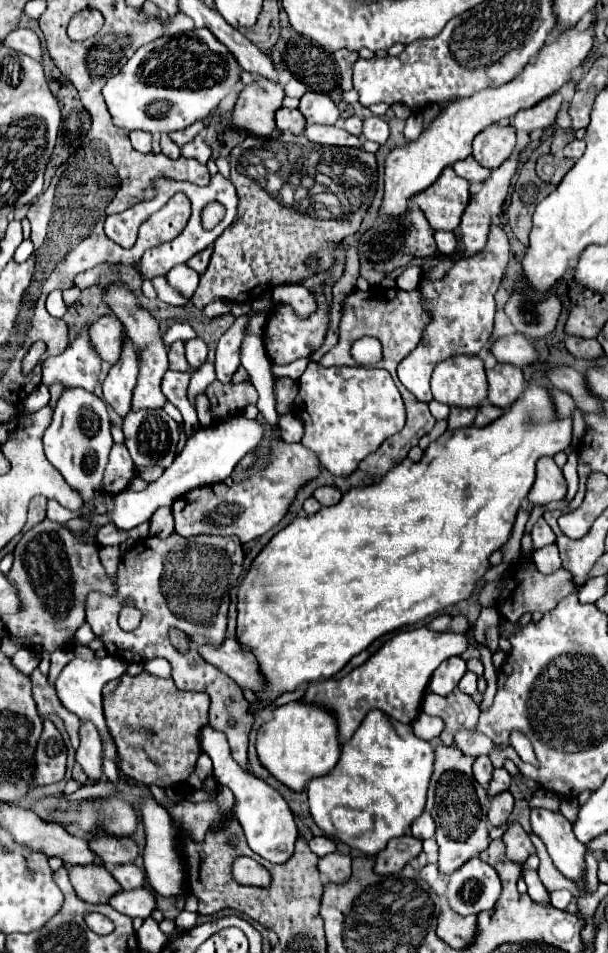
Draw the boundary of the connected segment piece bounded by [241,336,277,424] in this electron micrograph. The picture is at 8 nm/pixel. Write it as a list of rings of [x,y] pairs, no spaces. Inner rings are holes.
[[[247,336],[241,346],[241,366],[249,372],[251,382],[255,384],[259,392],[257,408],[263,414],[265,422],[271,424],[271,414],[277,414],[275,410],[275,378],[271,374],[271,360],[267,358],[265,346],[261,336]]]

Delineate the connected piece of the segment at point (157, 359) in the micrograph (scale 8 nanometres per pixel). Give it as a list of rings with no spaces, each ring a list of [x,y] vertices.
[[[113,284],[107,290],[105,302],[111,306],[111,310],[119,316],[119,320],[123,322],[129,338],[133,338],[133,344],[137,346],[137,354],[139,358],[139,378],[137,378],[137,386],[133,390],[133,410],[143,410],[143,408],[163,408],[163,404],[167,402],[159,384],[163,374],[167,372],[167,346],[161,340],[161,330],[159,330],[159,322],[147,312],[143,310],[135,296],[123,286],[123,284]]]

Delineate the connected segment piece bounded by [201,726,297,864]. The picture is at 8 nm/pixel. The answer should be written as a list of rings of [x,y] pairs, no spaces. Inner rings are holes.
[[[205,726],[205,730],[201,730],[201,748],[213,760],[215,780],[233,792],[233,796],[235,796],[233,816],[243,826],[247,844],[253,848],[253,852],[257,852],[261,858],[275,862],[275,864],[287,862],[289,856],[293,854],[293,844],[297,840],[297,826],[295,826],[293,814],[291,814],[287,802],[283,800],[283,796],[277,790],[273,790],[269,784],[265,784],[263,780],[249,774],[247,770],[241,770],[241,766],[237,766],[231,758],[225,736],[221,732],[213,730],[211,726]]]

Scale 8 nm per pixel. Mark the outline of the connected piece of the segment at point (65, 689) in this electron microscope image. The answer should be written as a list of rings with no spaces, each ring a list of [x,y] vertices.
[[[105,656],[101,660],[93,660],[93,662],[87,662],[87,660],[81,660],[81,658],[73,658],[59,674],[57,682],[55,682],[55,688],[57,688],[57,696],[61,700],[61,704],[73,712],[75,716],[79,716],[81,720],[87,720],[87,722],[93,722],[95,728],[99,730],[99,736],[103,740],[103,758],[105,760],[111,760],[111,762],[119,762],[119,754],[117,754],[117,746],[113,742],[113,736],[107,728],[107,722],[105,722],[105,716],[103,716],[103,702],[101,702],[101,688],[105,686],[105,682],[113,680],[113,678],[119,678],[121,674],[125,674],[127,670],[127,662],[121,662],[121,658],[115,658],[115,656]]]

